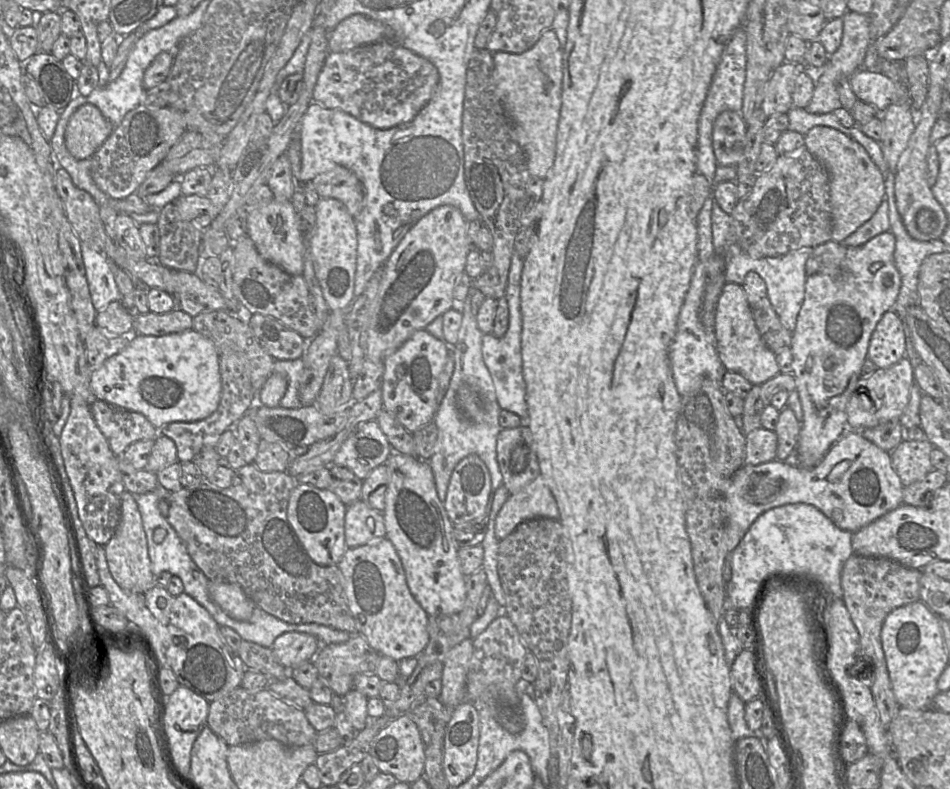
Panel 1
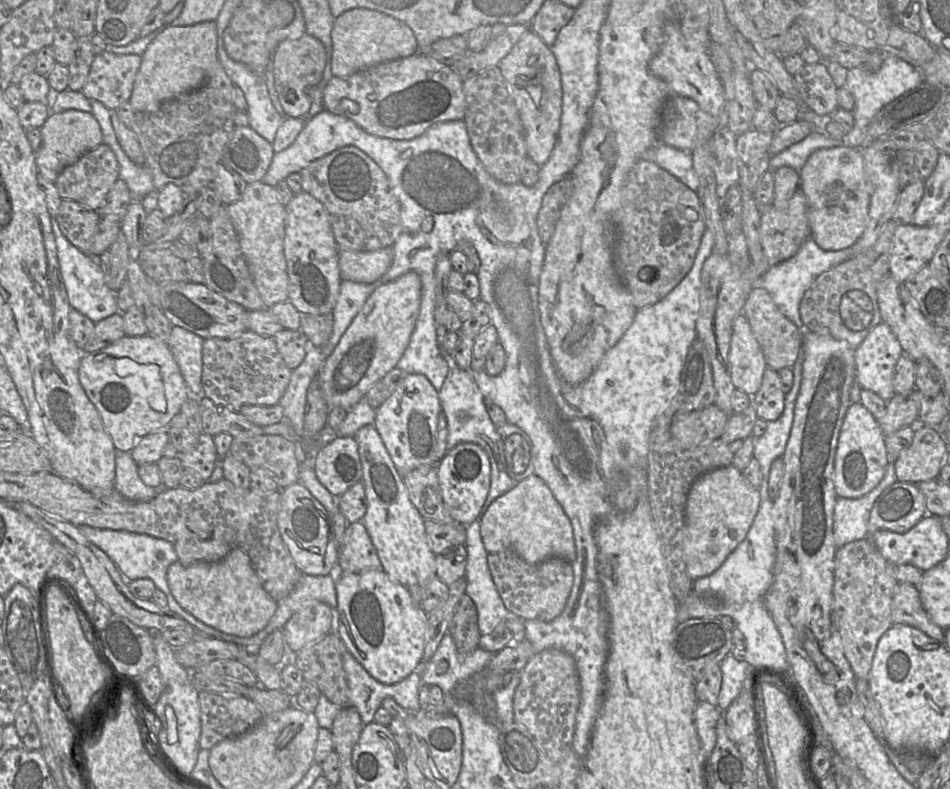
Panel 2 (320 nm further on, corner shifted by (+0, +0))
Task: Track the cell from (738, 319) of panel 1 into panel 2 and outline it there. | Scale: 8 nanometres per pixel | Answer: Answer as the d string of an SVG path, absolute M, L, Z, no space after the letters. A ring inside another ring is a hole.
M744 313L738 314L733 321L729 362L734 387L751 397L755 395L767 364Z

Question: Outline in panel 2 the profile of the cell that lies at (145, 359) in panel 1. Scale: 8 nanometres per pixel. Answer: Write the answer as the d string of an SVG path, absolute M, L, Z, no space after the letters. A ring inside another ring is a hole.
M149 334L123 336L101 350L84 354L78 374L85 394L99 411L119 451L130 452L144 436L166 430L190 397L168 344Z

